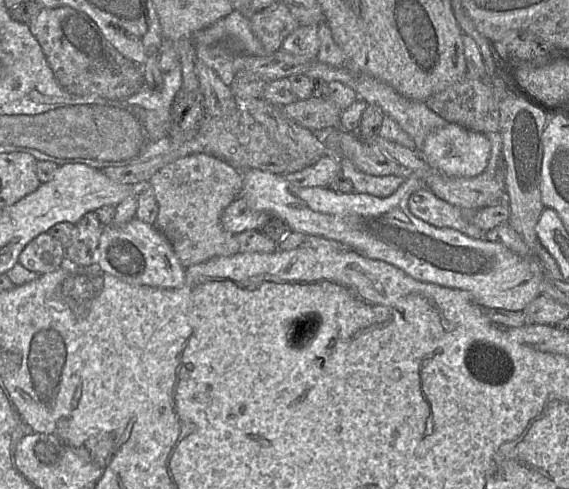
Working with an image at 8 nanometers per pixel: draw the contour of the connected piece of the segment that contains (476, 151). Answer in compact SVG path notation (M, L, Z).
M447 123L429 133L420 150L432 168L454 177L474 177L483 173L487 167L490 152L491 143L485 134L453 123Z

